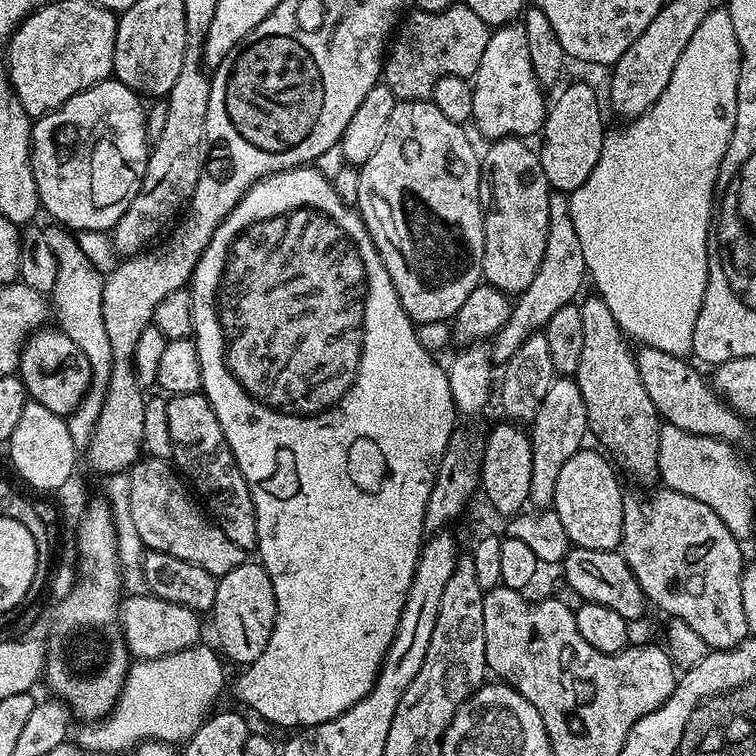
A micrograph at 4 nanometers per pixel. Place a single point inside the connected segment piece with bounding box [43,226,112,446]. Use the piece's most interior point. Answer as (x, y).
(76, 299)

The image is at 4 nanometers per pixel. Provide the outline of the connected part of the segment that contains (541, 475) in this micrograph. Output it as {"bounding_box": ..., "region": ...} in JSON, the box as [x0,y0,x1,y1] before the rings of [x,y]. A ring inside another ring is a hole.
{"bounding_box":[528,376,588,510],"region":[[[561,376],[553,379],[550,390],[546,392],[546,397],[530,425],[532,466],[528,500],[533,509],[546,510],[553,505],[558,475],[567,459],[580,450],[588,431],[586,404],[575,379]]]}

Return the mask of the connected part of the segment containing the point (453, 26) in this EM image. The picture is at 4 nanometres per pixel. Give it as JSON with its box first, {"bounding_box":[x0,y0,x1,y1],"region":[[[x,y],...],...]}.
{"bounding_box":[382,2,491,100],"region":[[[454,2],[450,7],[438,12],[413,11],[406,22],[401,23],[397,36],[393,39],[382,68],[382,78],[396,98],[401,100],[424,100],[432,95],[438,79],[446,76],[473,77],[482,60],[483,51],[491,36],[490,26],[482,22],[474,10],[462,2]]]}

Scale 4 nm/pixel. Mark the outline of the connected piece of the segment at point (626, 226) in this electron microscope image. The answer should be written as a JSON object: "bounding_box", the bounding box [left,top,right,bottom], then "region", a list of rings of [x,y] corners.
{"bounding_box":[568,10,742,356],"region":[[[717,10],[711,12],[698,26],[694,38],[690,38],[690,46],[682,54],[662,98],[654,102],[654,106],[648,112],[643,112],[635,120],[625,123],[621,132],[609,131],[601,146],[601,154],[593,172],[582,186],[578,186],[568,196],[570,218],[573,219],[574,228],[577,230],[578,239],[582,244],[583,257],[587,275],[596,283],[595,291],[603,296],[606,306],[614,314],[614,318],[620,327],[633,341],[649,348],[657,348],[668,352],[672,356],[684,356],[691,353],[692,335],[694,334],[694,322],[700,313],[700,307],[704,301],[704,291],[708,285],[708,254],[710,251],[710,225],[714,220],[714,193],[716,192],[716,180],[720,176],[720,163],[730,146],[730,138],[734,134],[736,125],[736,99],[738,98],[738,82],[740,81],[740,61],[742,53],[740,43],[734,34],[734,22],[728,17],[727,11]]]}

